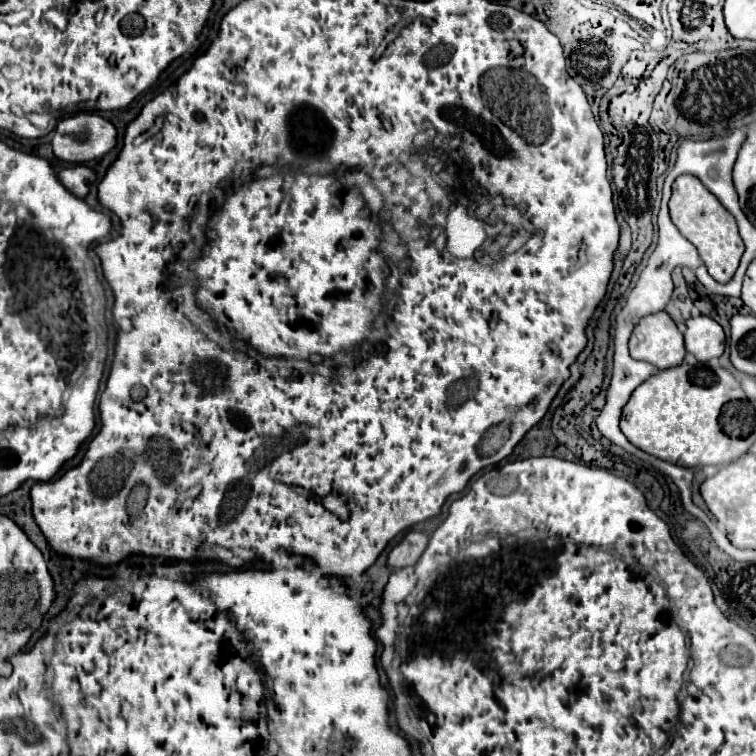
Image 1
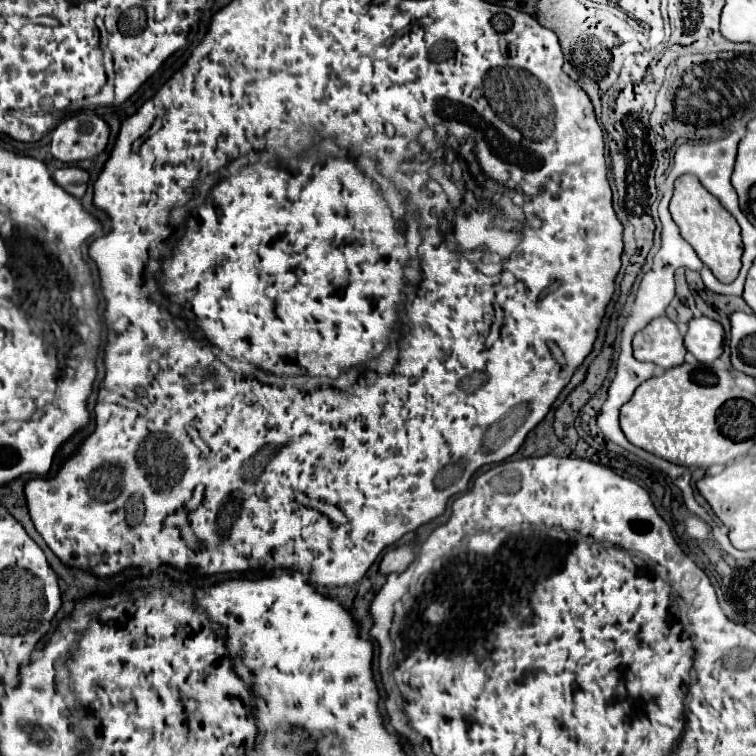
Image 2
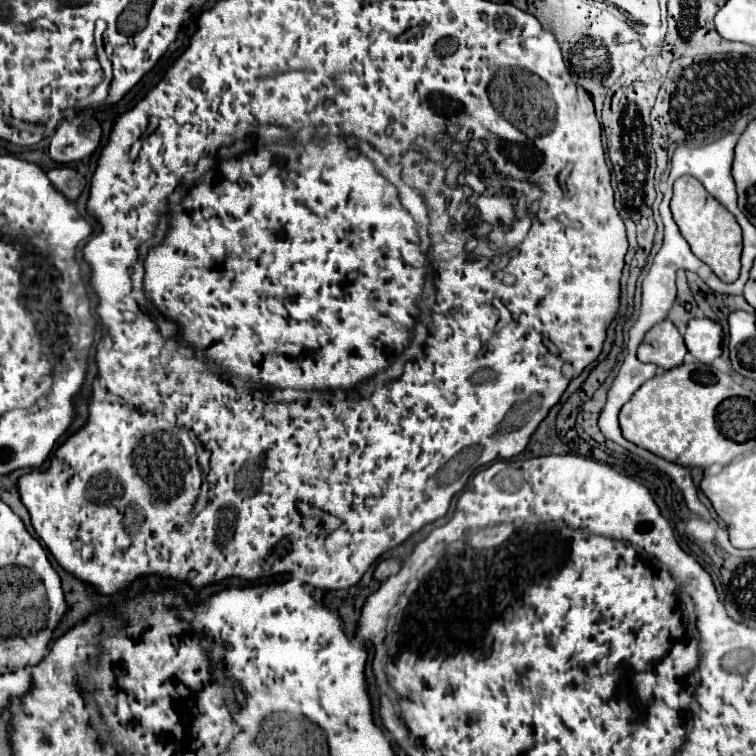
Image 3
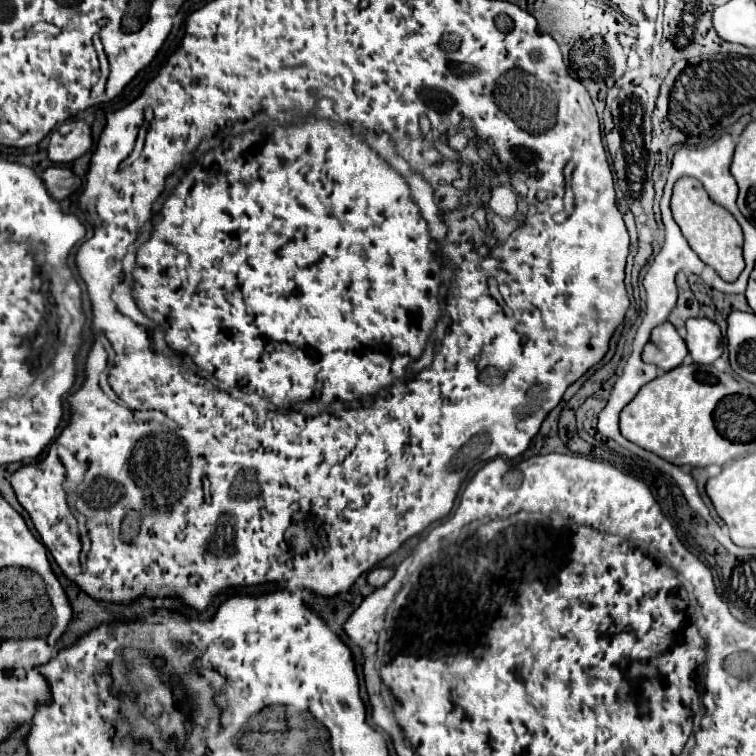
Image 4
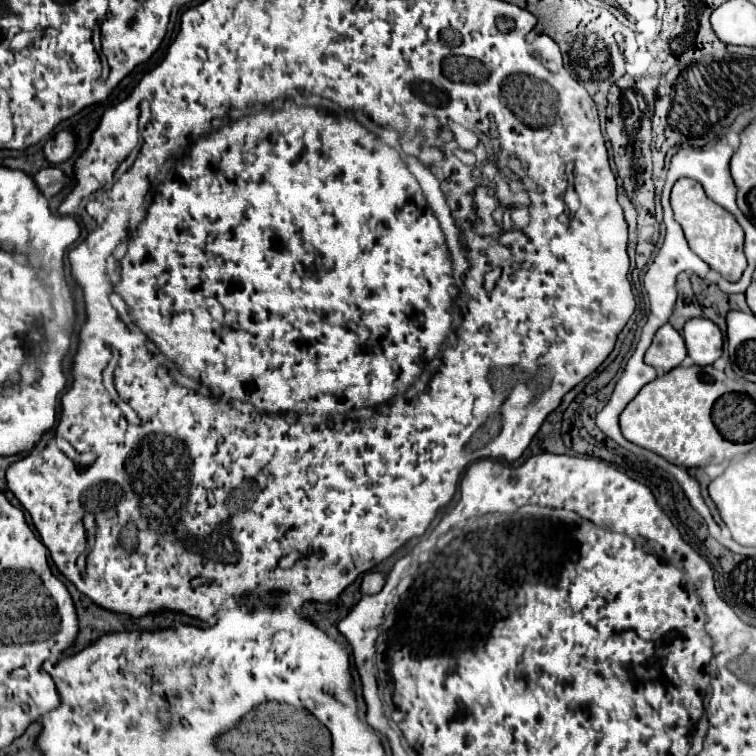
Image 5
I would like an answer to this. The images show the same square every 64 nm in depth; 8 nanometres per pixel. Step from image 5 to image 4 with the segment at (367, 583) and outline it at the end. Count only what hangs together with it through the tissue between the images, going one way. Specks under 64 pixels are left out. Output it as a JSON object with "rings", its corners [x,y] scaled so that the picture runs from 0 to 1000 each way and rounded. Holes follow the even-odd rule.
{"rings":[[[500,749],[500,751],[495,751],[495,754],[487,759],[487,770],[489,770],[495,778],[503,778],[503,775],[508,775],[519,762],[521,762],[521,751]]]}

